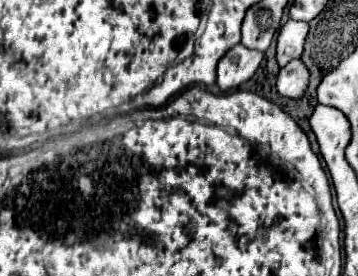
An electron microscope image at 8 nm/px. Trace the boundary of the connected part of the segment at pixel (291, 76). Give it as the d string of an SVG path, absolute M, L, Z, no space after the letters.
M294 59L280 69L278 83L276 83L280 95L290 99L302 99L308 85L310 85L310 71L300 59Z

